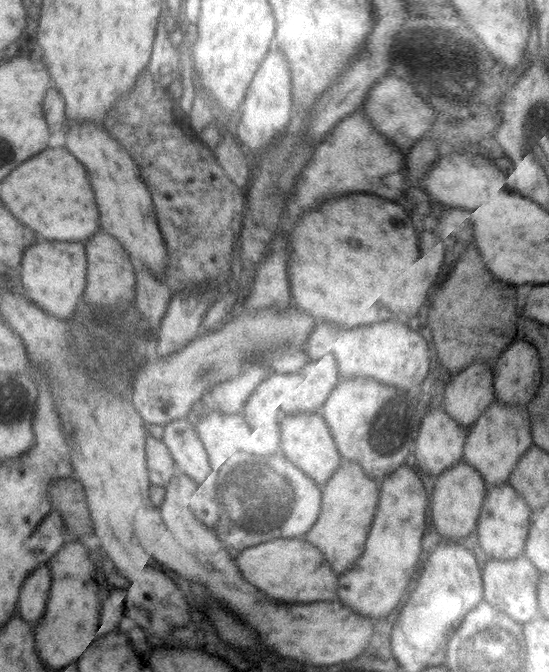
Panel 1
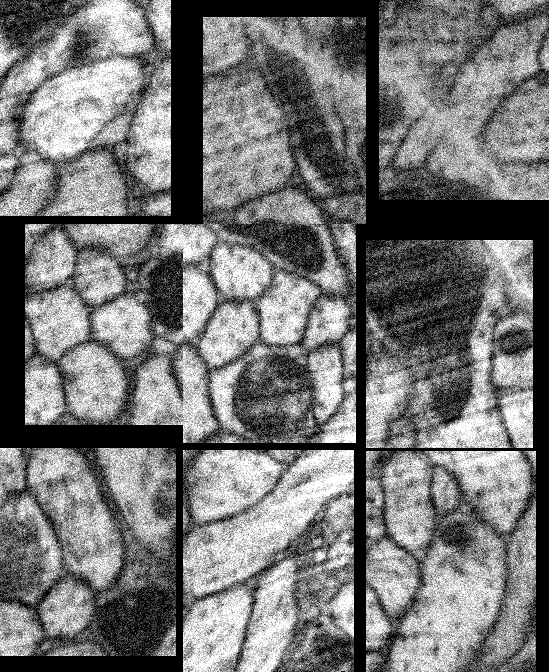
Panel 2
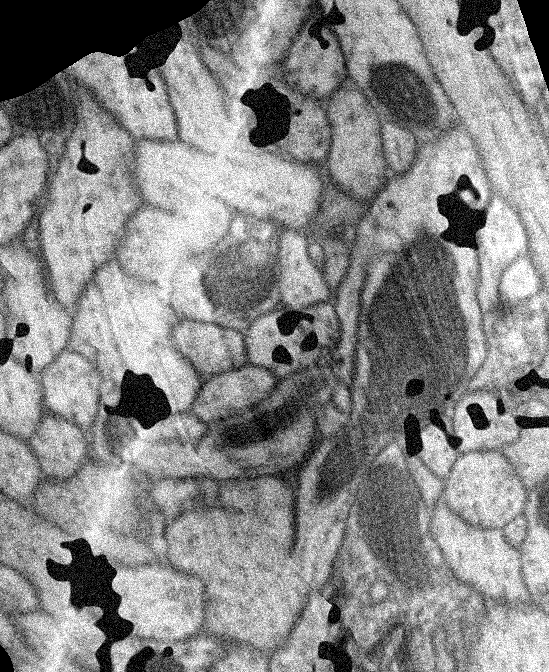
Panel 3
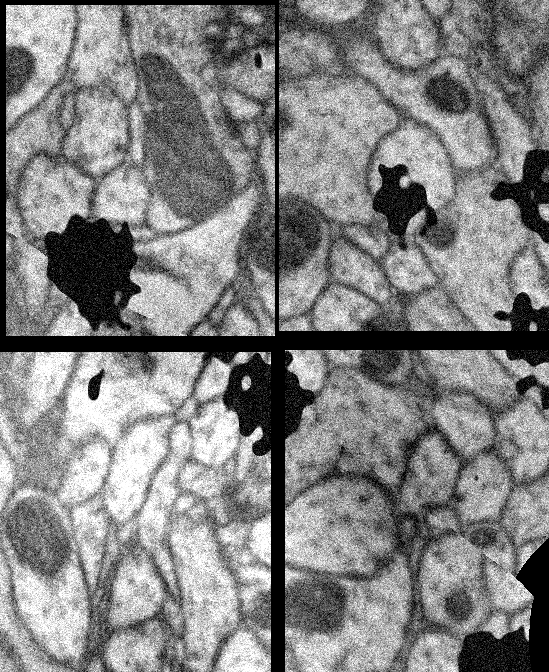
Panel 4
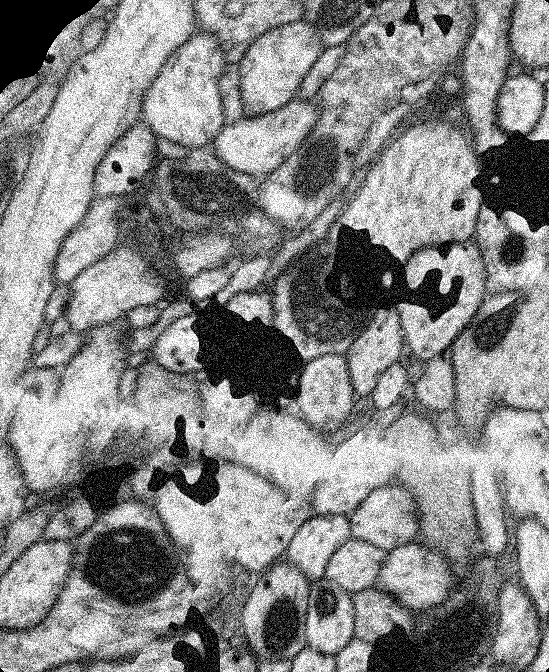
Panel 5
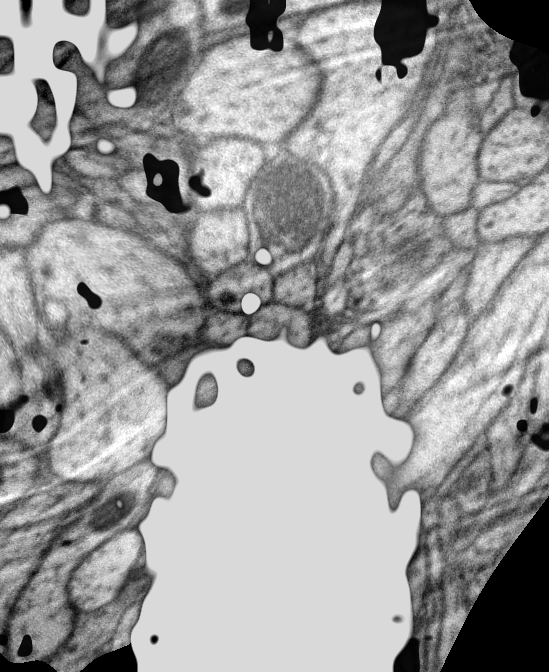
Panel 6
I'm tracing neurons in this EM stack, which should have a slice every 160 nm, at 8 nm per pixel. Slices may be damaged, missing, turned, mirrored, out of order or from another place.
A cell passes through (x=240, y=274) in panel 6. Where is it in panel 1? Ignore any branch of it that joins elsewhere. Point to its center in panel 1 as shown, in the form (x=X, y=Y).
(x=306, y=441)

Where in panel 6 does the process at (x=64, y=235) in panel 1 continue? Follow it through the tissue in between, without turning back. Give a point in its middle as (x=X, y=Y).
(x=517, y=150)

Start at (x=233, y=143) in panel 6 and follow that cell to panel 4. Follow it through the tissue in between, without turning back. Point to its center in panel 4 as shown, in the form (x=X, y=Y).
(x=349, y=266)

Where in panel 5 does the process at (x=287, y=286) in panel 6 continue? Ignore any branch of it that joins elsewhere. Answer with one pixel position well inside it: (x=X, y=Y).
(x=250, y=311)

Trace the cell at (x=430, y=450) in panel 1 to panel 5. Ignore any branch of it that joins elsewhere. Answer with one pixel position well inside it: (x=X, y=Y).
(x=312, y=545)

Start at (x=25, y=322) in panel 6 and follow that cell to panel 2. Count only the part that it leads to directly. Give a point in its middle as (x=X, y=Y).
(x=97, y=278)

